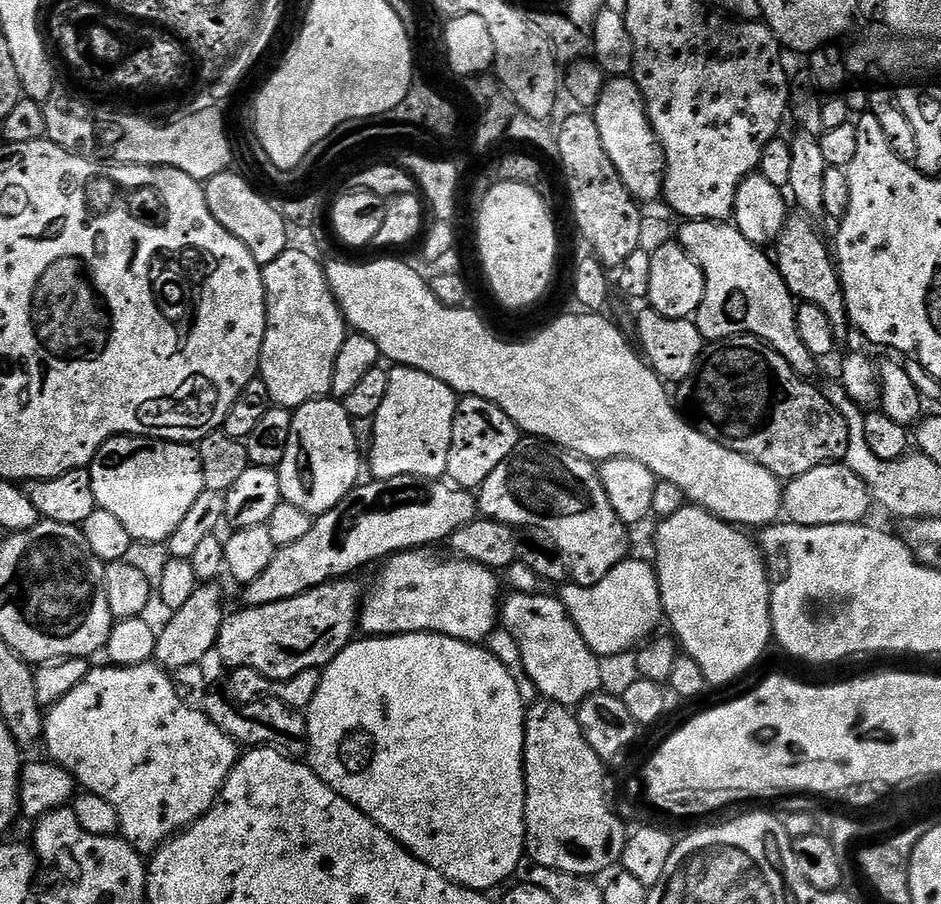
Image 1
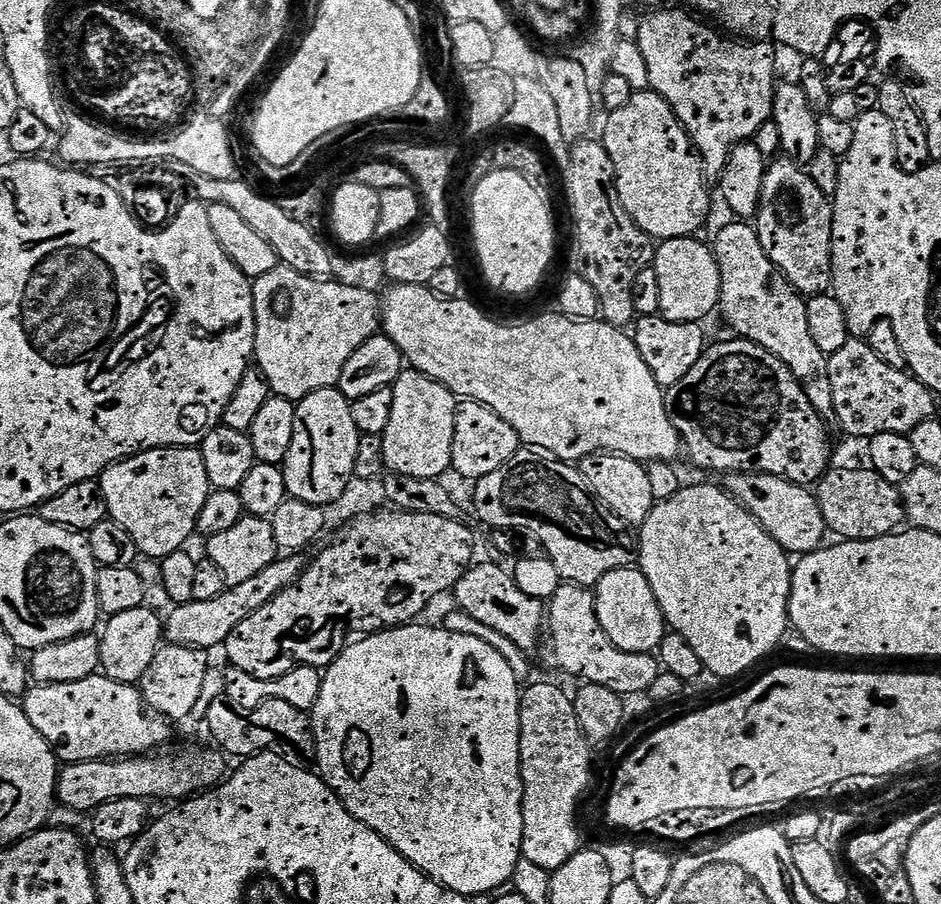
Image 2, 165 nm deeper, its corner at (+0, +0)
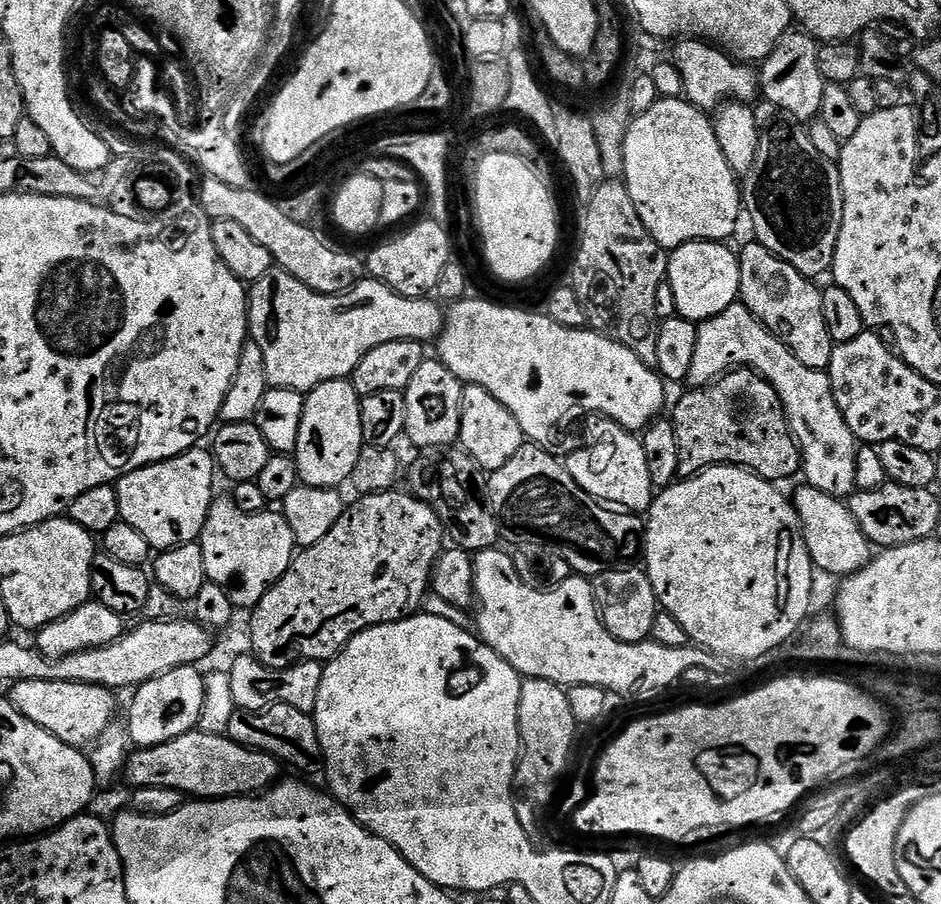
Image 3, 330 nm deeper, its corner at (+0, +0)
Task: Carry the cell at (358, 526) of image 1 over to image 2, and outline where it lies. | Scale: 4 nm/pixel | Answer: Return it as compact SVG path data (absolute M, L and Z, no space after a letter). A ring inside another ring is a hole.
M296 554L281 555L273 564L266 566L262 574L254 574L254 578L242 582L242 586L225 587L224 592L218 594L218 598L192 600L188 604L175 605L163 621L163 635L167 643L205 650L219 649L226 642L226 638L230 638L234 626L246 622L246 618L254 614L254 610L262 610L266 602L270 602L283 588L289 588L300 577L306 567L305 561L300 559Z

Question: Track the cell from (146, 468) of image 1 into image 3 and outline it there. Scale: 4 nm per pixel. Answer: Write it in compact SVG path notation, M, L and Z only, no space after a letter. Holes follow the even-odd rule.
M204 446L191 448L181 456L128 472L114 485L118 494L120 519L134 526L134 530L146 538L149 549L163 550L176 548L180 544L195 544L206 526L216 480L216 460Z

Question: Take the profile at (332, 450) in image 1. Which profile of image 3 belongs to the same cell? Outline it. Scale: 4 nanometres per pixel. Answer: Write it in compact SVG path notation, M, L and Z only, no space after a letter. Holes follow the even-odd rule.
M351 379L322 382L305 395L302 426L298 430L294 453L301 485L337 489L340 482L351 478L359 454L366 447L362 438L360 397Z

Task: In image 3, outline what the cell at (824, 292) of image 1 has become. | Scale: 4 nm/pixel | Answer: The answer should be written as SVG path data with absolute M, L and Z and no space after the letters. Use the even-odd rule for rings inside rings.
M781 122L773 123L771 126L763 129L760 133L760 141L758 142L758 154L754 157L754 166L750 166L750 170L746 173L742 180L742 208L752 219L752 232L755 239L766 250L770 250L778 257L779 260L784 260L790 266L794 266L794 270L798 270L802 275L809 278L817 278L829 271L832 267L832 259L834 258L834 250L838 242L838 230L842 222L842 206L844 199L842 198L842 186L840 185L840 169L835 163L826 158L822 158L822 154L818 154L818 150L814 150L814 142L810 142L807 131L803 127L797 126L792 122L784 122L788 124L780 124Z

